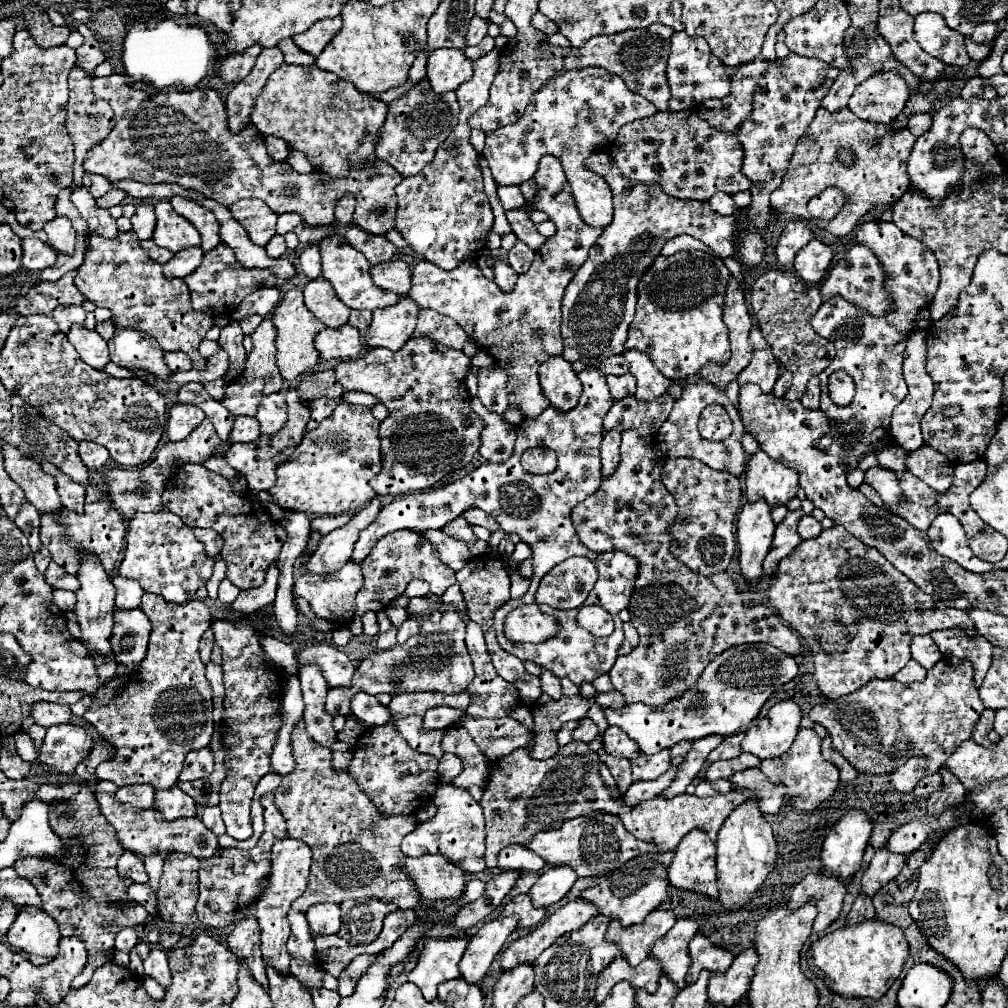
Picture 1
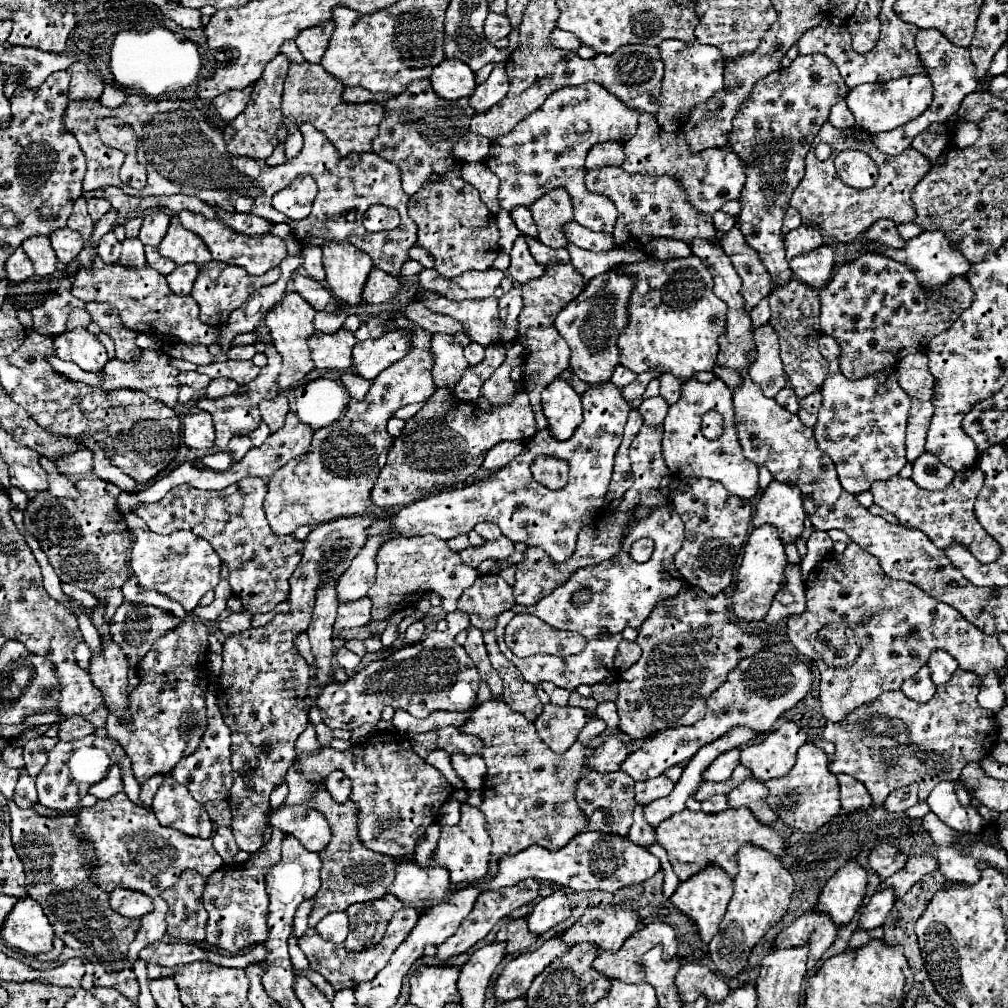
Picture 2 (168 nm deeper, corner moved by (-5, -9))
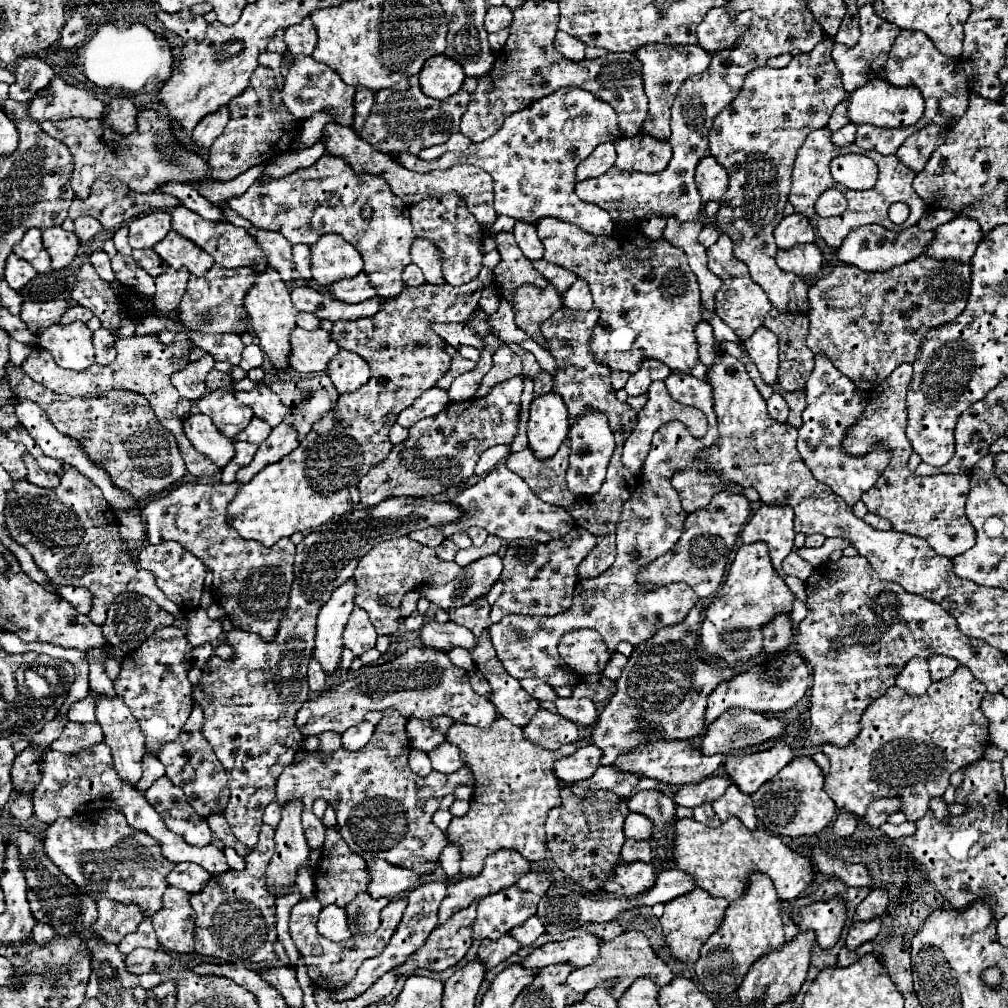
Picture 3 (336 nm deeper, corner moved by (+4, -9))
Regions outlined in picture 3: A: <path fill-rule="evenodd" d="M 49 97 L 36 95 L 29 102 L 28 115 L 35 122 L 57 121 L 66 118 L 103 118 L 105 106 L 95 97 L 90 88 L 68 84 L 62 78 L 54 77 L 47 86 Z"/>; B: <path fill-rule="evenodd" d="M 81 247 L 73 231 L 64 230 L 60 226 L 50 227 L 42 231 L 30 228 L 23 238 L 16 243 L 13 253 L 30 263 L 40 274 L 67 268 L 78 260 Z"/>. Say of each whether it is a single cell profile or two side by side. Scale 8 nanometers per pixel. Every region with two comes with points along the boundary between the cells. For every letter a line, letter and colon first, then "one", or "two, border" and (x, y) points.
A: one
B: two, border (43, 231), (41, 235), (43, 248), (49, 255), (53, 270)

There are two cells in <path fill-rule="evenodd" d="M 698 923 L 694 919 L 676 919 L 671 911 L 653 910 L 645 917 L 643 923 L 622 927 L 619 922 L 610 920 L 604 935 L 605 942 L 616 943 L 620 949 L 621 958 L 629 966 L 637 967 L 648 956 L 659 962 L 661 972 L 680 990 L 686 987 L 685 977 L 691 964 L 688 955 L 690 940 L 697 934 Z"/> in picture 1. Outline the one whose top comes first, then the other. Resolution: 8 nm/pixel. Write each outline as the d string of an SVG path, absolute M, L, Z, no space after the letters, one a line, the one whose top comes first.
M653 910L643 923L630 927L622 927L619 922L610 920L604 939L605 942L616 943L621 958L629 966L637 967L648 958L653 943L667 935L676 922L675 915L667 910Z
M677 919L677 922L668 931L667 935L657 939L649 951L649 957L659 962L661 972L665 975L665 978L670 979L680 990L684 989L687 985L685 977L691 964L690 955L688 955L688 945L690 940L697 934L697 930L698 923L694 919Z

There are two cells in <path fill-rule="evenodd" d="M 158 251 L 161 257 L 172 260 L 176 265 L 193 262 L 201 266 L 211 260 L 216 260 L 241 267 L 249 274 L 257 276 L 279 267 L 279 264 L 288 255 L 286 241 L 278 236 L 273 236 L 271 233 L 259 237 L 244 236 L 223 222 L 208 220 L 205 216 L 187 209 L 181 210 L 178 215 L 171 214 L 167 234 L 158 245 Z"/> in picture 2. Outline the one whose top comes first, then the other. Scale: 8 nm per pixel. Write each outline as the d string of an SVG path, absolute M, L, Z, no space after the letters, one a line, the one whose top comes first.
M187 209L178 212L178 220L186 230L195 232L201 237L206 248L211 252L212 260L224 264L233 264L252 275L260 276L272 268L279 267L279 264L288 255L286 241L278 238L278 236L273 236L271 233L259 237L244 236L244 234L235 232L223 222L208 220L205 216L190 212Z
M171 214L167 234L158 245L158 251L161 257L172 260L176 265L193 262L201 266L212 260L205 242L195 232L182 227L178 215Z

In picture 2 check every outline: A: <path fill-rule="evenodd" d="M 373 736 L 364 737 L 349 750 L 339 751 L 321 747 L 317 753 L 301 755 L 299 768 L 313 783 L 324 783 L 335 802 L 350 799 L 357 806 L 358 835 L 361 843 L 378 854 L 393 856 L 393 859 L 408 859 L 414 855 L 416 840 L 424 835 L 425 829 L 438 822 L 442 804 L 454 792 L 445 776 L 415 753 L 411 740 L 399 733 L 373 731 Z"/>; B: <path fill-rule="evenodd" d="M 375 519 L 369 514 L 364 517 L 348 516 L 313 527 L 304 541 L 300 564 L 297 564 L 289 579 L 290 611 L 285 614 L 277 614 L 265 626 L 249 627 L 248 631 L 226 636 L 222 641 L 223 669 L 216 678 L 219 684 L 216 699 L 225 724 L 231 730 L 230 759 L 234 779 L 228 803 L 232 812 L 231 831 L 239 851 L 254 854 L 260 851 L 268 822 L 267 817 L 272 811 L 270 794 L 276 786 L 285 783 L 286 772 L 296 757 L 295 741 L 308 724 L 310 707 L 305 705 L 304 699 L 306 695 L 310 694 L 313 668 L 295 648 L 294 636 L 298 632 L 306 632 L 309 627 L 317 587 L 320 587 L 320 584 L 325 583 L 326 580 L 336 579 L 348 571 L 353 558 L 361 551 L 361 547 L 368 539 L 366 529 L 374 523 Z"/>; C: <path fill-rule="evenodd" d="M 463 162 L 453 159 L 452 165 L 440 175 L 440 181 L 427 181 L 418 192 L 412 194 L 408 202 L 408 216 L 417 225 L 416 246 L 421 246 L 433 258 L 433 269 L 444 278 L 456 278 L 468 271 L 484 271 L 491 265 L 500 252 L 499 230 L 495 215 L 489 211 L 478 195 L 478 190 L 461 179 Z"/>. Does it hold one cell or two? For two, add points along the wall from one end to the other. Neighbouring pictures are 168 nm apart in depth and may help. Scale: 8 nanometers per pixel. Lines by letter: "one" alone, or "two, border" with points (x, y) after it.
A: two, border (325, 783), (325, 779), (333, 770), (340, 770), (351, 782), (350, 798)
B: one
C: one

